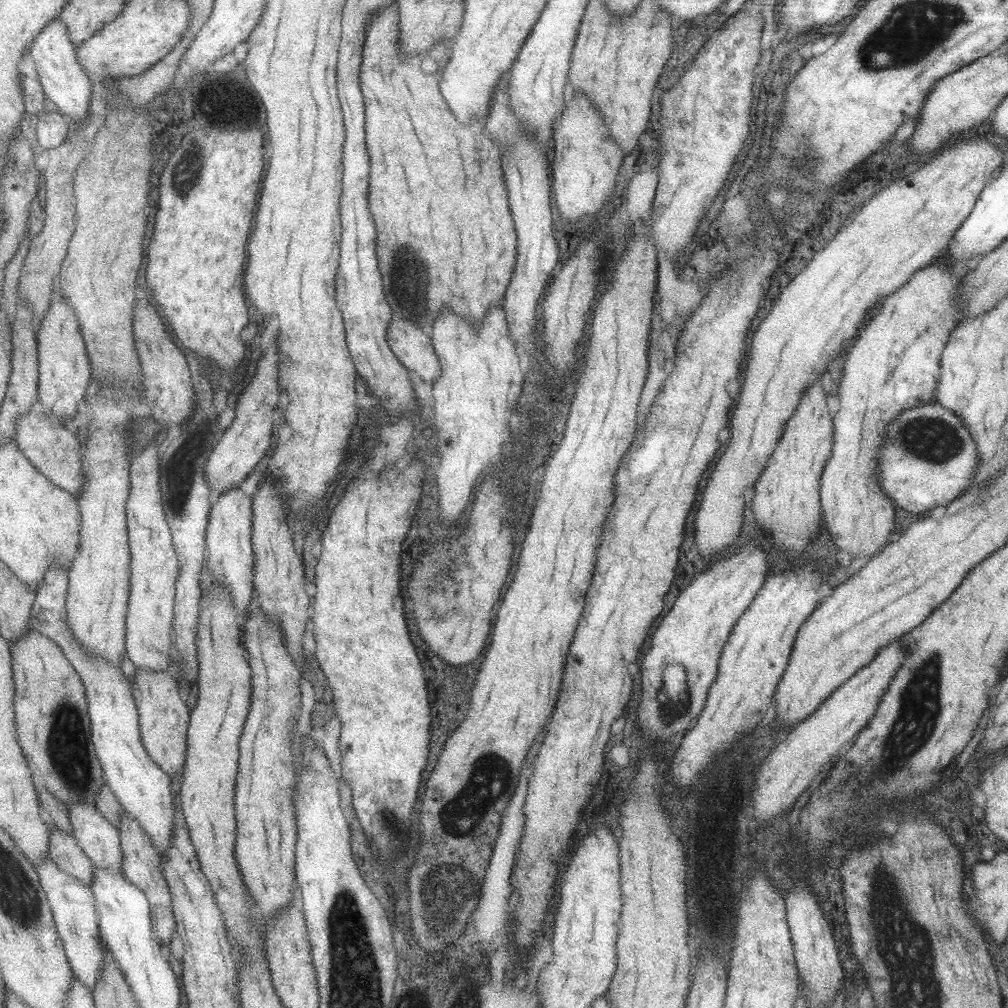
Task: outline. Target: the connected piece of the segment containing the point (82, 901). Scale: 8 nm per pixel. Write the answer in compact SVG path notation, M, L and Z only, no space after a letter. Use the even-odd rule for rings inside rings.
M45 857L38 864L38 873L44 889L47 891L60 938L64 940L74 974L92 991L100 980L105 962L105 942L100 929L100 913L98 912L97 897L92 887L61 870L61 867L51 858Z

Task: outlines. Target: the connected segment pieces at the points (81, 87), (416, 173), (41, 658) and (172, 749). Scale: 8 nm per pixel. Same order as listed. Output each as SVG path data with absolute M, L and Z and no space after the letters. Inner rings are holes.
M61 16L49 23L31 44L30 51L39 79L44 86L49 102L53 102L65 119L74 121L87 120L91 110L92 86L95 80L78 61L76 46L71 38L69 29Z
M395 1L393 4L380 10L380 13L371 17L368 24L367 38L364 42L364 61L362 62L360 83L367 102L366 122L368 151L372 158L371 190L369 190L369 207L372 208L378 228L378 254L380 269L384 277L384 285L388 294L388 301L393 308L401 308L402 317L421 325L425 332L432 334L437 318L445 312L445 308L453 308L455 314L469 320L471 326L479 327L485 318L489 316L490 310L495 305L504 302L508 292L509 283L512 281L516 270L517 257L519 257L519 236L517 234L516 222L510 206L508 184L504 176L502 166L501 148L497 142L486 132L485 121L473 119L468 125L463 124L449 106L441 90L442 76L452 57L451 40L441 39L436 47L420 53L404 53L402 51L402 22L400 20L400 6Z
M31 628L20 641L11 642L11 645L16 680L17 732L27 758L33 762L38 774L42 776L45 788L69 808L73 803L79 802L96 804L101 788L107 782L104 766L97 756L92 739L88 695L81 676L59 644L35 628Z
M136 668L133 694L140 707L141 733L148 753L171 778L183 774L188 757L188 732L192 710L186 705L178 680L171 672L153 672Z

